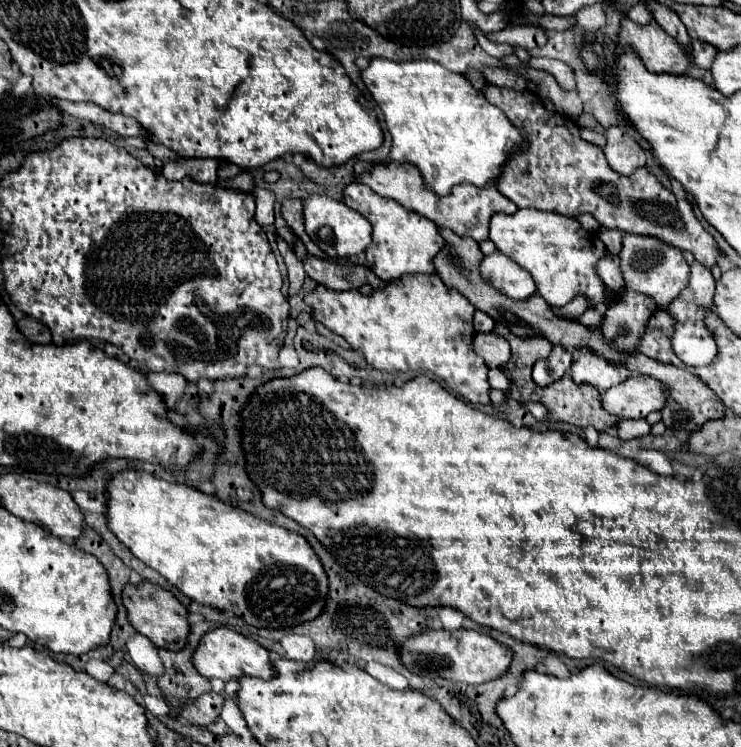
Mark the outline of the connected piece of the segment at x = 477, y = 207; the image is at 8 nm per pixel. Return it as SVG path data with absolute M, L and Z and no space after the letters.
M392 163L392 165L376 165L372 173L360 175L358 181L366 183L372 191L376 191L382 197L394 199L400 205L404 205L406 209L434 221L440 227L452 229L456 235L468 235L472 239L476 239L478 243L488 239L488 225L490 225L490 217L494 213L516 213L516 205L504 197L496 185L486 185L486 187L476 187L470 183L462 183L456 185L450 195L438 195L434 191L430 191L420 175L420 171L410 165L410 163Z

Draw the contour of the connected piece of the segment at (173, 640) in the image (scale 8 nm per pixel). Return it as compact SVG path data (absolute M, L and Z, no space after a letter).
M138 583L138 585L126 585L124 593L122 593L122 601L124 607L128 609L128 621L132 623L132 627L146 635L156 647L160 649L168 649L168 651L180 651L186 647L188 641L188 631L190 631L190 623L188 623L188 609L166 589L162 589L160 585L154 583Z

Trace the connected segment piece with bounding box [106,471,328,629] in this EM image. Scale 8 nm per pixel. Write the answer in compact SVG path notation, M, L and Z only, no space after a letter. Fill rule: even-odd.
M124 471L118 473L106 489L108 495L108 527L112 533L148 567L178 587L186 597L200 605L220 611L232 611L246 623L264 629L294 627L316 619L328 599L328 575L316 551L300 533L272 525L252 513L222 503L214 495L206 495L182 483L168 483L152 473Z

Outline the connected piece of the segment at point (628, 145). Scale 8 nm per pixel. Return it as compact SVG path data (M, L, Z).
M620 125L610 127L606 131L606 139L608 139L608 143L604 147L604 155L614 171L632 175L638 167L642 167L646 163L644 149L638 145L634 135L630 135L624 127L620 127Z

